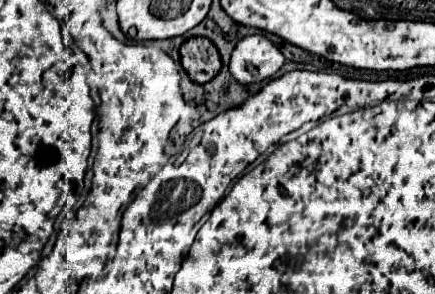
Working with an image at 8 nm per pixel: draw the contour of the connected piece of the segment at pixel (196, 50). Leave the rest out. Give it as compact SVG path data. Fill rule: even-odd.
M191 37L181 45L181 65L191 81L207 83L219 73L221 57L207 37Z

